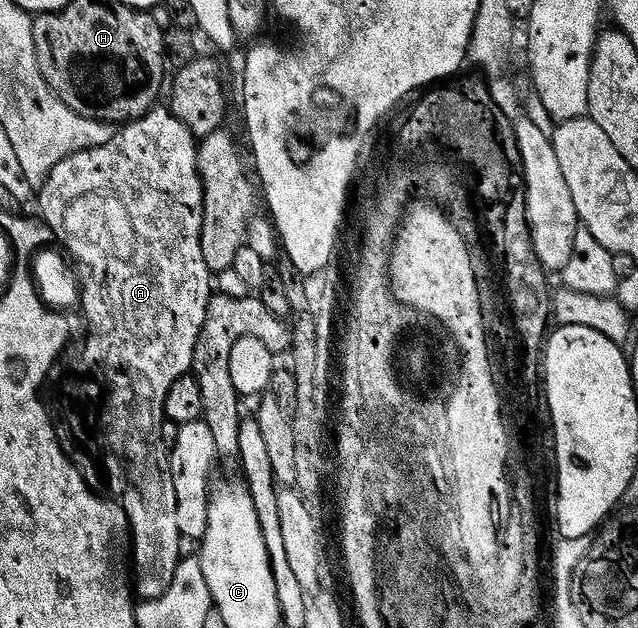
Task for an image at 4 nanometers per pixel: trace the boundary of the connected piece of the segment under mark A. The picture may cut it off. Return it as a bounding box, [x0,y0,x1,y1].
[37,105,212,600]

